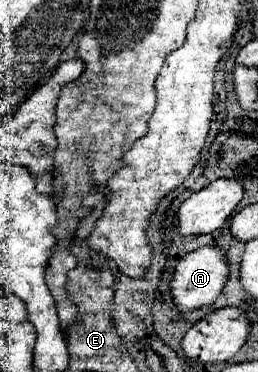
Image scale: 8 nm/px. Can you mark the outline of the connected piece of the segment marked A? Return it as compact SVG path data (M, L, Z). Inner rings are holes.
M202 246L198 250L186 254L184 258L180 258L174 278L170 282L170 292L172 292L172 298L178 306L178 310L190 312L190 310L196 310L202 306L210 306L222 292L224 284L228 282L228 276L230 276L230 268L228 268L226 252L218 246Z

